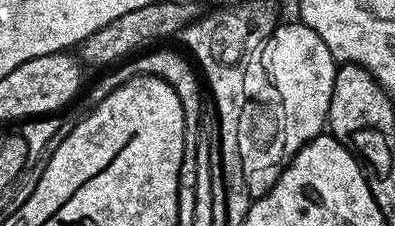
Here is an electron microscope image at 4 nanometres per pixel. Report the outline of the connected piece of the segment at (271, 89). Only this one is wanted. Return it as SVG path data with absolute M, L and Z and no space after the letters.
M277 24L272 36L260 47L258 65L260 61L260 86L250 93L250 100L262 103L262 109L290 105L288 113L288 153L278 165L266 167L264 171L250 169L246 176L246 187L249 198L255 199L266 195L274 187L282 171L292 162L293 155L308 141L325 132L330 111L330 99L334 95L334 79L338 62L332 56L330 47L322 43L322 39L309 25Z

